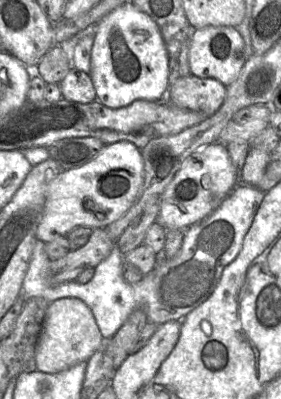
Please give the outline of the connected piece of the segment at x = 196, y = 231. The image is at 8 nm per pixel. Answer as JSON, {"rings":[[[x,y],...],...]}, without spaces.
{"rings":[[[239,182],[207,218],[184,231],[182,246],[175,257],[159,260],[154,270],[135,284],[123,279],[121,266],[124,255],[115,245],[109,256],[94,268],[94,277],[87,284],[71,281],[51,286],[48,283],[51,260],[46,254],[44,243],[36,242],[19,297],[24,301],[41,297],[49,303],[62,298],[82,300],[92,311],[105,342],[113,338],[131,313],[139,307],[145,309],[149,323],[161,325],[168,321],[181,321],[208,299],[224,269],[239,255],[264,195],[265,192],[258,187]]]}

